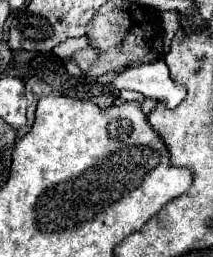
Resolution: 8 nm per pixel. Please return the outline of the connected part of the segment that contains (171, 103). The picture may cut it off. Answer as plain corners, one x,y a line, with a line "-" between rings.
162,59
148,65
136,65
118,73
114,79
114,85
120,91
122,89
138,91
148,99
164,103
168,109
176,109
186,97
186,87
180,83
174,83

